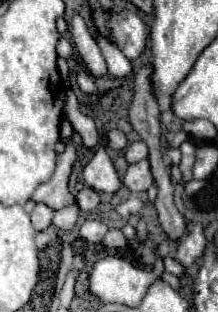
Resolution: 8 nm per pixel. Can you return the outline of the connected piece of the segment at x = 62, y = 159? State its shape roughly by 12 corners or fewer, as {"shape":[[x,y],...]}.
{"shape":[[65,138],[57,168],[33,194],[53,210],[73,202],[67,182],[77,148]]}

